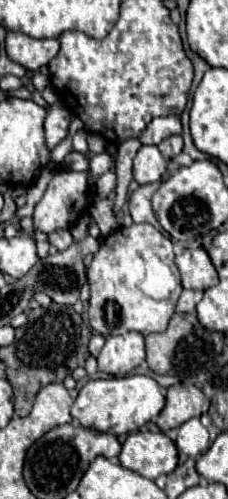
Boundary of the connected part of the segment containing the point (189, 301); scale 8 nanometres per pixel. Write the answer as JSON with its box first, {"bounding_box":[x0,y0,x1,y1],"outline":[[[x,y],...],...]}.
{"bounding_box":[175,289,203,313],"outline":[[[185,289],[177,301],[177,307],[175,311],[177,313],[195,313],[195,307],[197,303],[201,301],[203,297],[203,291],[195,291],[195,289]]]}

